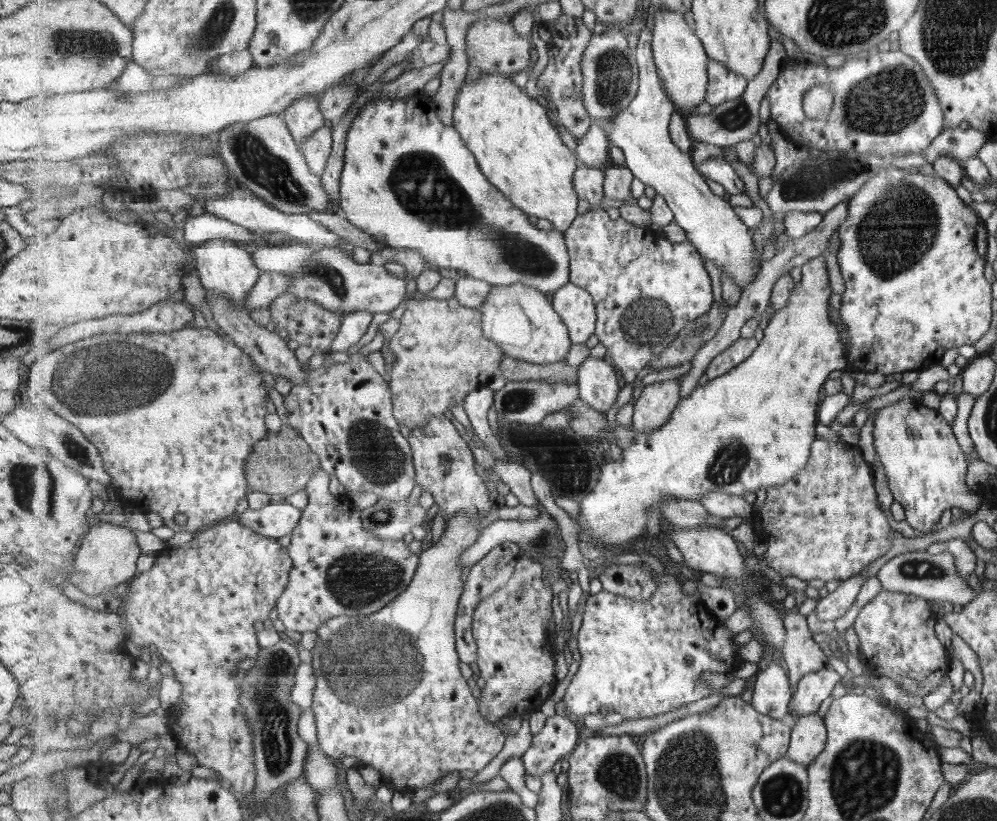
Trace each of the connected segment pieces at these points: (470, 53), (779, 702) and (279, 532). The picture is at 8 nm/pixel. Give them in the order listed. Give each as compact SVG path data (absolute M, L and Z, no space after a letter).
M479 19L468 30L466 36L467 60L470 67L476 68L486 74L501 74L512 76L531 64L530 39L525 38L516 31L512 22L501 22L495 19Z
M771 663L756 674L751 703L773 719L787 720L794 695L787 669Z
M289 502L268 504L259 510L247 508L239 519L247 528L270 539L291 535L302 518L304 509Z

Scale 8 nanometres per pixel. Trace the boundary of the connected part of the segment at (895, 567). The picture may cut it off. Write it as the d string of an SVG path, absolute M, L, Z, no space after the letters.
M926 551L897 554L881 565L877 577L883 591L911 594L927 601L943 601L947 607L954 604L966 606L978 593L975 582L957 575L953 557L945 551L937 554L928 554Z

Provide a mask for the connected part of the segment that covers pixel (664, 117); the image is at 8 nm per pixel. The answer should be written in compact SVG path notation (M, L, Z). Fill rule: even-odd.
M652 15L649 22L640 27L642 32L634 49L640 64L641 83L638 96L627 110L604 124L608 130L609 141L612 146L622 149L626 168L637 179L651 186L657 194L665 197L674 212L675 222L684 230L687 241L699 249L703 258L715 262L717 268L723 271L723 276L731 277L745 290L761 270L760 262L756 258L753 230L747 227L740 214L729 204L727 196L717 196L711 192L706 178L693 164L691 154L682 152L679 145L674 144L670 123L678 111L671 102L671 97L667 96L666 88L658 75L652 49L651 27Z

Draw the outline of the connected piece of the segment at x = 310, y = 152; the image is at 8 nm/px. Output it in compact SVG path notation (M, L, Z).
M327 126L317 130L307 142L299 146L307 159L311 173L322 177L328 166L333 146L332 128L327 128Z

